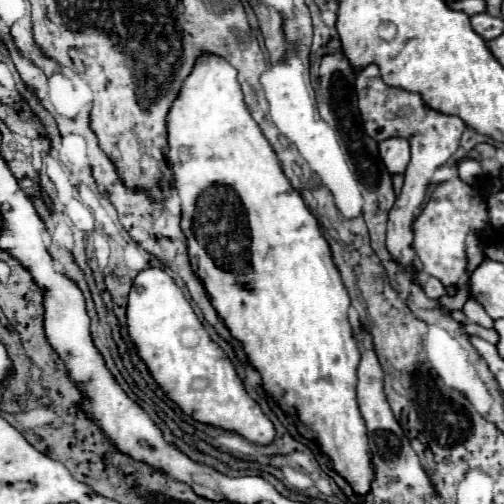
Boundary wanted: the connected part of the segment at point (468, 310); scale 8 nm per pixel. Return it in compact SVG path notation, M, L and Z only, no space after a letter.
M466 300L466 304L462 306L462 312L466 314L466 318L478 326L484 326L484 328L492 328L494 326L494 320L486 314L486 310L476 302L476 300Z

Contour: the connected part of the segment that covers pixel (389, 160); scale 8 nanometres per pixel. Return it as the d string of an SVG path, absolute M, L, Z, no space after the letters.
M390 138L378 144L382 162L390 174L404 174L406 164L410 162L410 146L402 138Z

